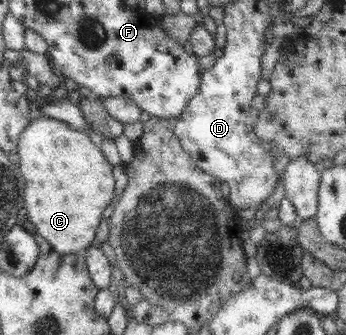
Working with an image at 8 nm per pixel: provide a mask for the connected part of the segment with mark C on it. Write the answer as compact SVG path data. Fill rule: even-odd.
M41 116L31 119L19 135L16 151L21 158L21 174L25 180L25 208L29 222L37 228L37 234L49 242L51 250L61 254L84 253L96 240L97 228L103 210L115 196L113 168L101 149L91 141L89 135L75 130L66 122Z

